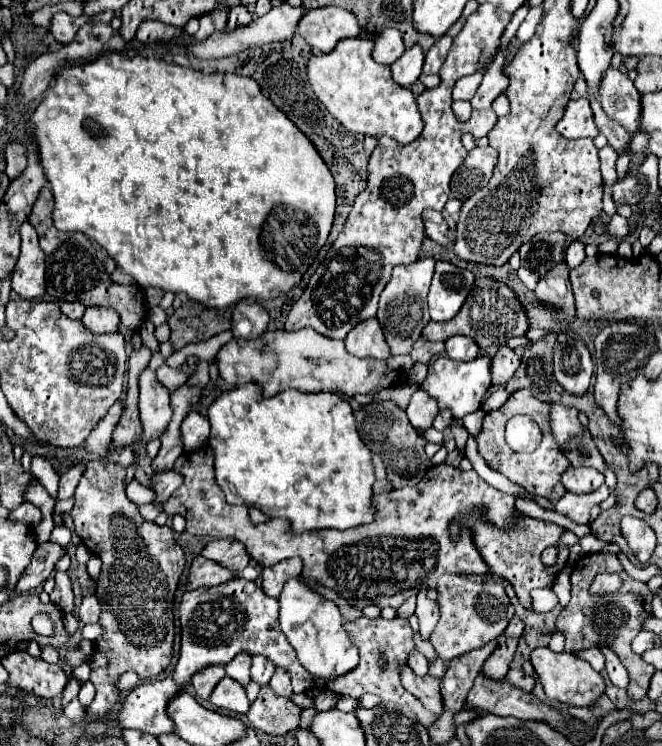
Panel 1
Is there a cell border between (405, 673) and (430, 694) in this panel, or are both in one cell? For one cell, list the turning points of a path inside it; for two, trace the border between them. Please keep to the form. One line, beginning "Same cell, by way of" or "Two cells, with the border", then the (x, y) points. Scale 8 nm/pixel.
Same cell, by way of (417, 692), (430, 693)

